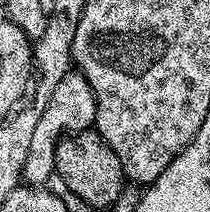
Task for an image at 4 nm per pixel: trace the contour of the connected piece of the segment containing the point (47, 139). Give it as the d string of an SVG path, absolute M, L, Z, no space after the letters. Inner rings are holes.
M72 71L61 83L57 83L54 94L47 100L41 119L37 119L37 128L33 131L33 140L29 142L29 155L25 159L22 180L31 187L43 187L55 173L55 152L60 141L68 135L90 130L95 115L95 92L89 87L82 72Z

